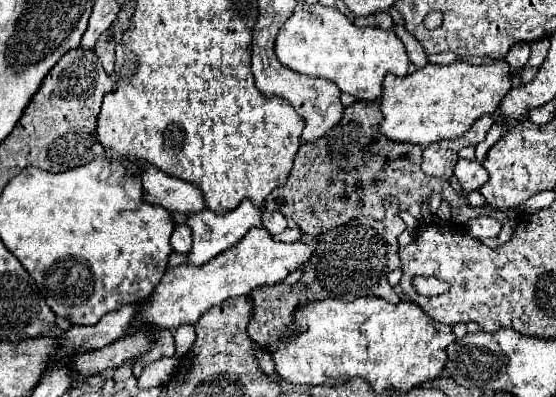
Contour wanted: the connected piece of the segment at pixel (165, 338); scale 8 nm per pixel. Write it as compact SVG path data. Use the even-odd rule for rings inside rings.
M168 329L156 331L156 339L154 339L150 351L148 351L146 355L142 355L142 357L134 363L134 375L138 377L144 365L148 365L148 363L152 363L152 361L156 361L156 359L160 359L160 357L172 357L174 351L176 351L176 343L174 343L172 333L170 333Z

